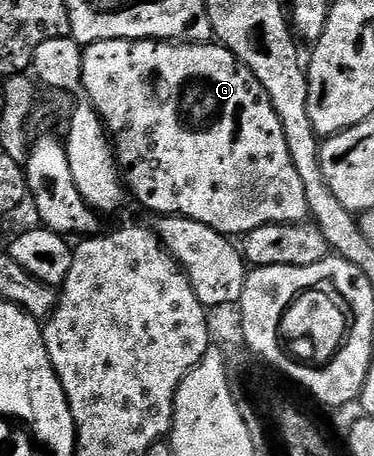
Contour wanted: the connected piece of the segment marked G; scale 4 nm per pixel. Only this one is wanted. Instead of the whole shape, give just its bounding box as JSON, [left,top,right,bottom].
[82,39,309,237]

